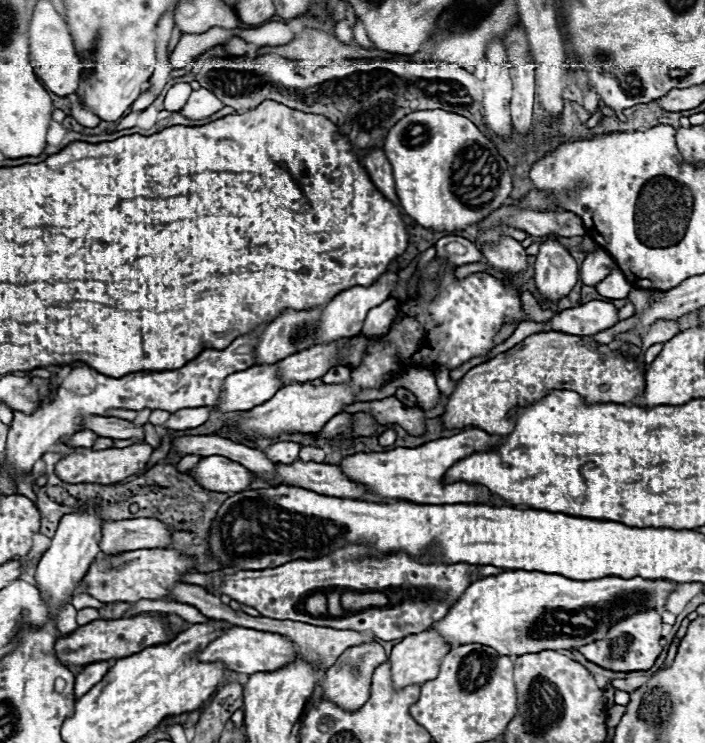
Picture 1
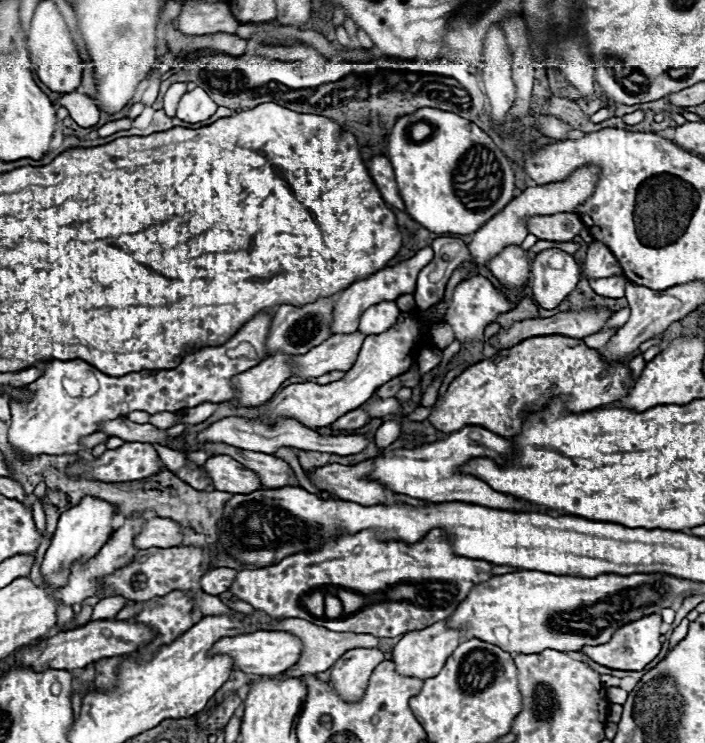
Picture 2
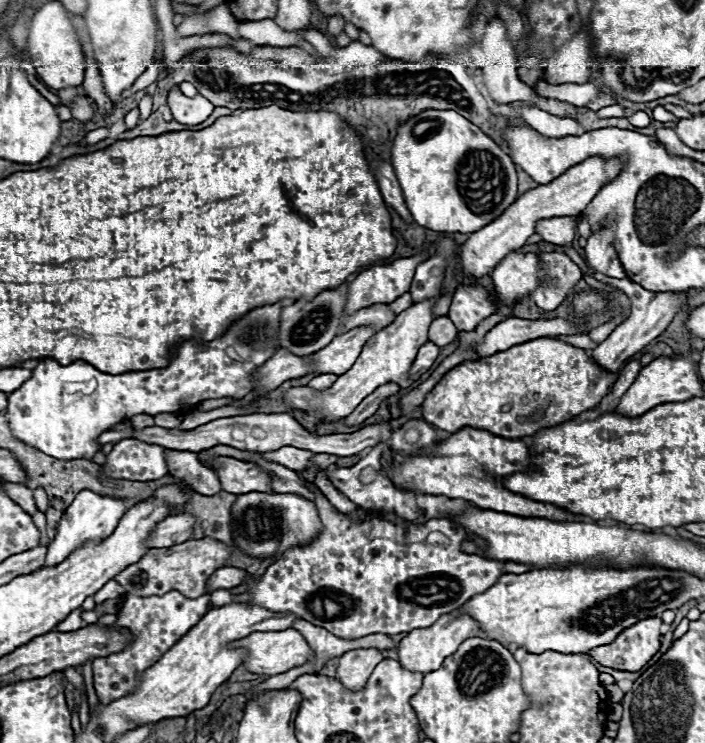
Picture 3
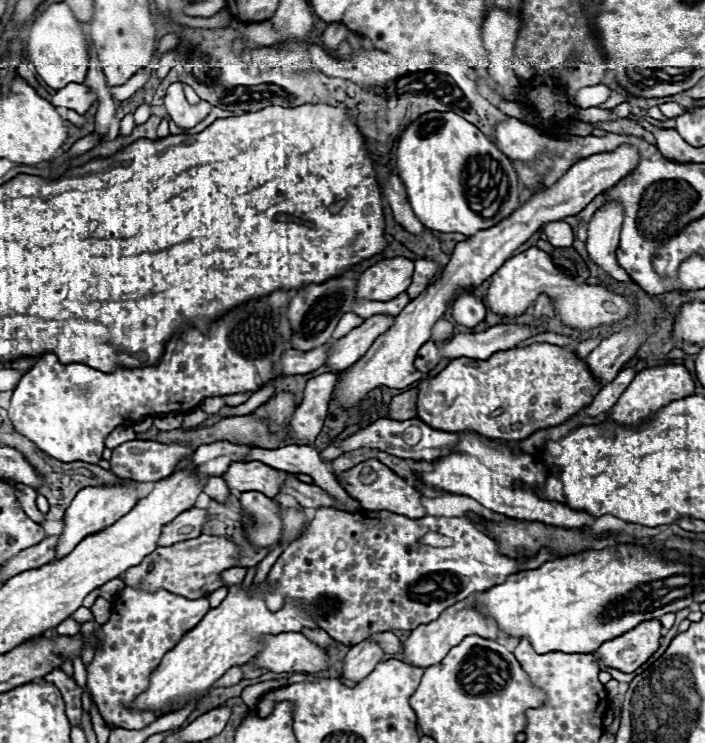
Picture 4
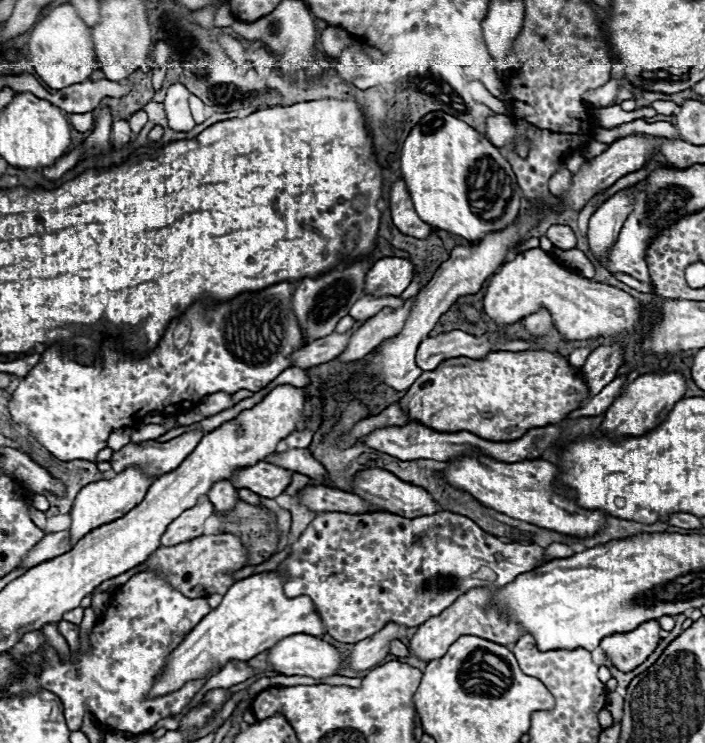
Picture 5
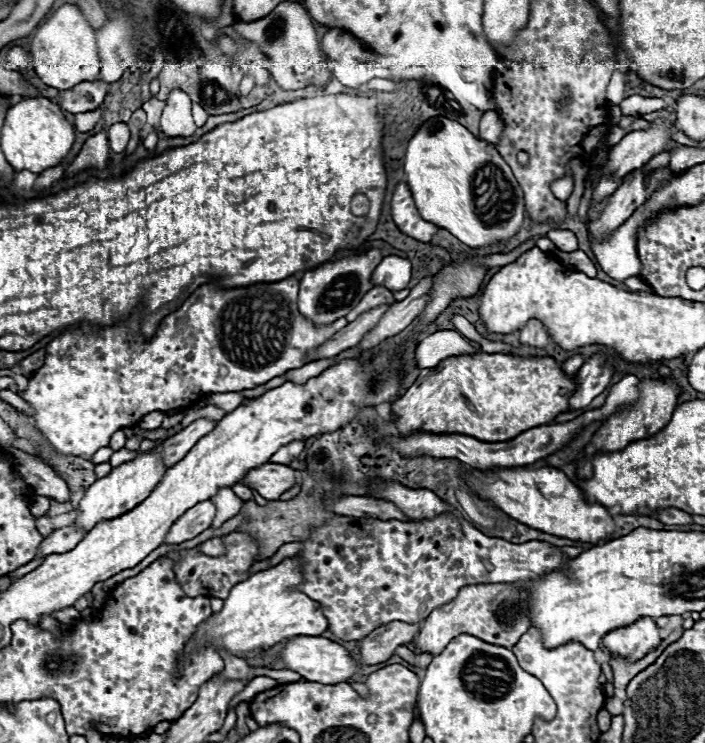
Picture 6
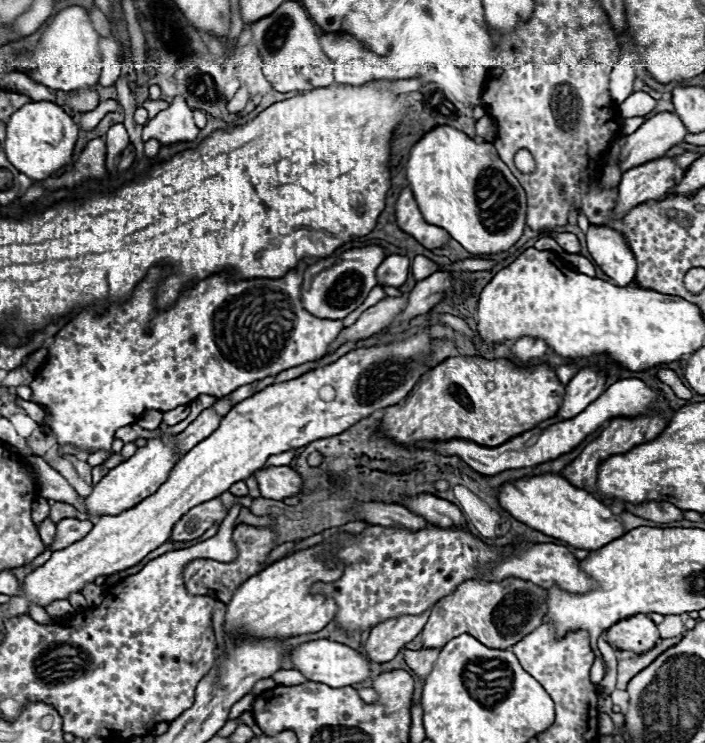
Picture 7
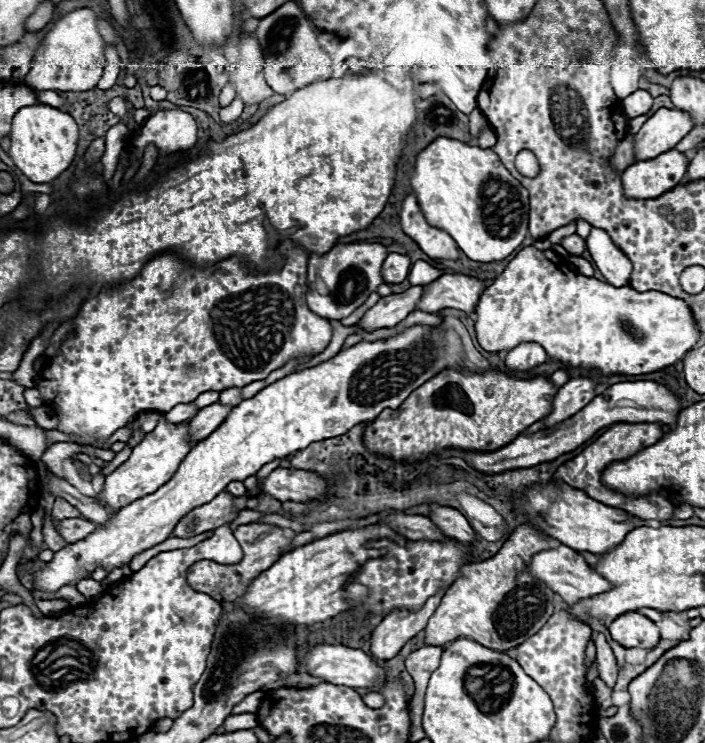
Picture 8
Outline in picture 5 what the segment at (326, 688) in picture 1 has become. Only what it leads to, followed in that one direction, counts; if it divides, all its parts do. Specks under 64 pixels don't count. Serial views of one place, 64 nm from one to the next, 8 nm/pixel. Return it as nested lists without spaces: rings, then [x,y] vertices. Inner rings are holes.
[[[388,624],[384,630],[376,632],[370,638],[360,640],[354,644],[350,658],[348,658],[348,668],[354,672],[366,672],[374,666],[378,666],[386,656],[388,656],[388,644],[392,638],[404,638],[408,634],[408,628]]]

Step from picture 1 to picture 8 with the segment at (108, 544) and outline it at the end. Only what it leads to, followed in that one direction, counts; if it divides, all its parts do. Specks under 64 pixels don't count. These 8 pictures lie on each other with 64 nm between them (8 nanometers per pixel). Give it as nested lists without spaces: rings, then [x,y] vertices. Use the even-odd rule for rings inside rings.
[[[228,492],[218,494],[212,502],[206,502],[204,506],[198,506],[196,510],[190,510],[176,524],[172,536],[176,536],[176,538],[194,538],[202,532],[216,530],[224,522],[236,518],[236,514],[232,514],[232,502],[234,502],[232,494],[228,494]]]

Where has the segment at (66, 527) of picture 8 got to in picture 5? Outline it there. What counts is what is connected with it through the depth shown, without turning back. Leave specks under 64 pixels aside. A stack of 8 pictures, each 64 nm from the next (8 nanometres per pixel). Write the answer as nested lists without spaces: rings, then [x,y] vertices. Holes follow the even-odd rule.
[[[54,532],[54,534],[46,534],[32,550],[28,550],[28,554],[24,556],[24,560],[18,564],[18,568],[28,568],[28,566],[38,566],[40,562],[46,562],[48,558],[56,558],[64,552],[68,552],[68,532]]]

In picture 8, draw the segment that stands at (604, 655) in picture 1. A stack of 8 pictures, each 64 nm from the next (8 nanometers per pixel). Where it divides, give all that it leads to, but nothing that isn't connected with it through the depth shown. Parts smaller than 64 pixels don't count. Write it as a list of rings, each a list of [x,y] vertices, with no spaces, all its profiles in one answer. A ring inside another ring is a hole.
[[[638,612],[622,614],[620,618],[616,618],[616,622],[612,622],[608,626],[608,632],[610,632],[612,640],[616,640],[624,648],[650,650],[660,642],[658,626],[650,618],[646,618]]]

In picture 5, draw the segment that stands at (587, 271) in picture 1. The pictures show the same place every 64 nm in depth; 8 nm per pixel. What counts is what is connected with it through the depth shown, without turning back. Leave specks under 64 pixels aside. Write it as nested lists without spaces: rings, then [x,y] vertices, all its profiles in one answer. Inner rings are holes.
[[[622,190],[622,192],[616,192],[612,198],[608,198],[592,214],[590,228],[588,228],[588,244],[596,260],[604,262],[608,258],[608,252],[616,244],[620,228],[630,212],[632,212],[630,196],[628,192]],[[618,272],[618,274],[614,274],[620,282],[624,282],[624,284],[628,284],[630,288],[634,288],[634,290],[640,290],[640,292],[652,292],[652,288],[648,286],[648,284],[644,284],[644,282],[638,282],[636,278],[632,278],[632,276],[628,276],[628,274],[622,274],[622,272]]]

